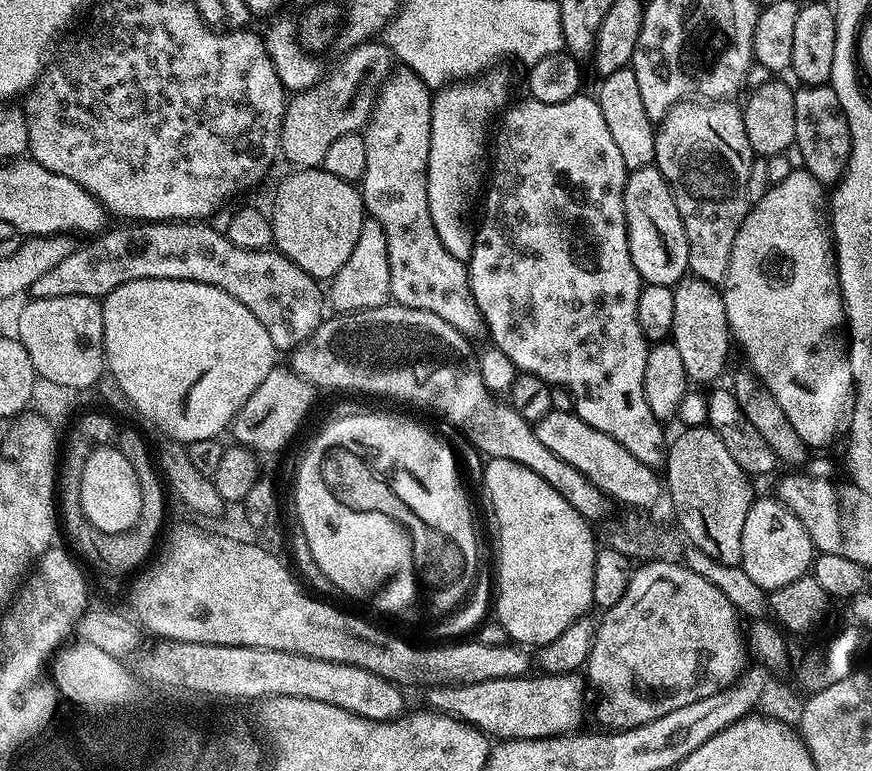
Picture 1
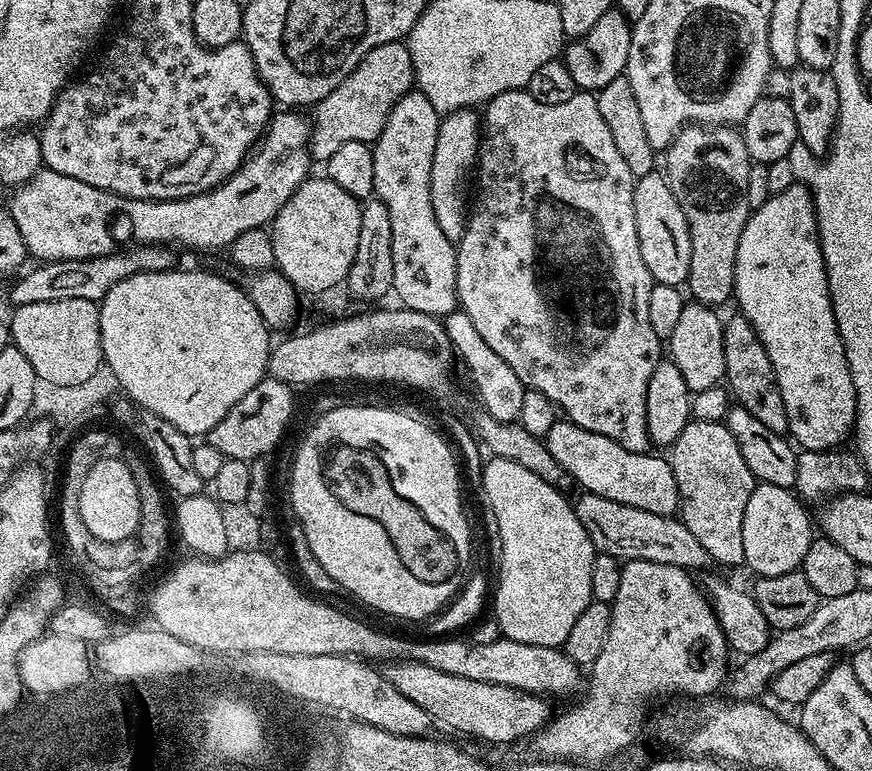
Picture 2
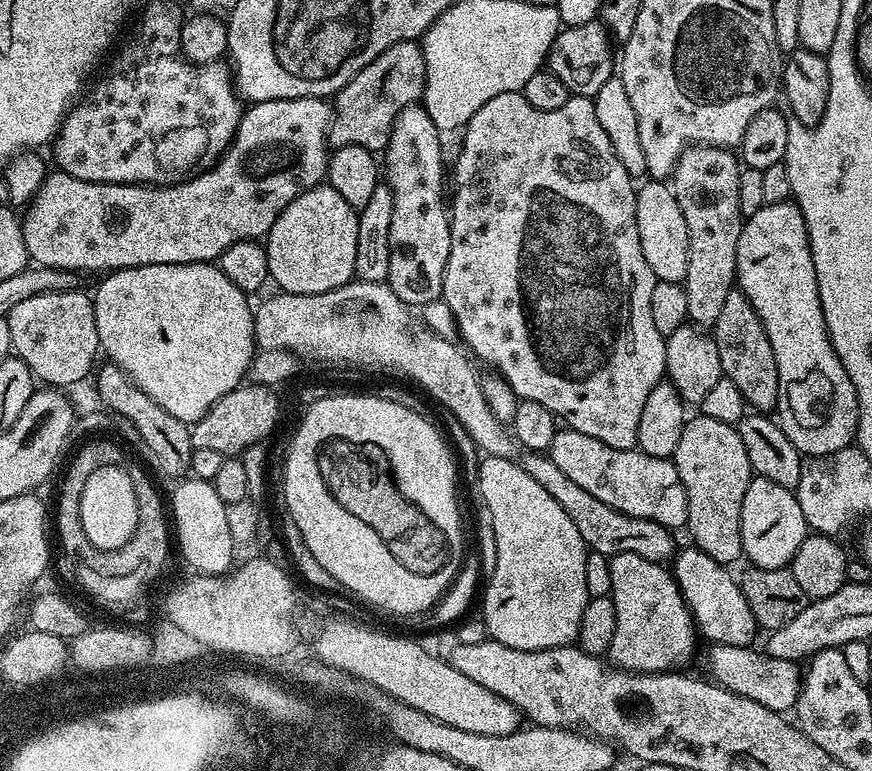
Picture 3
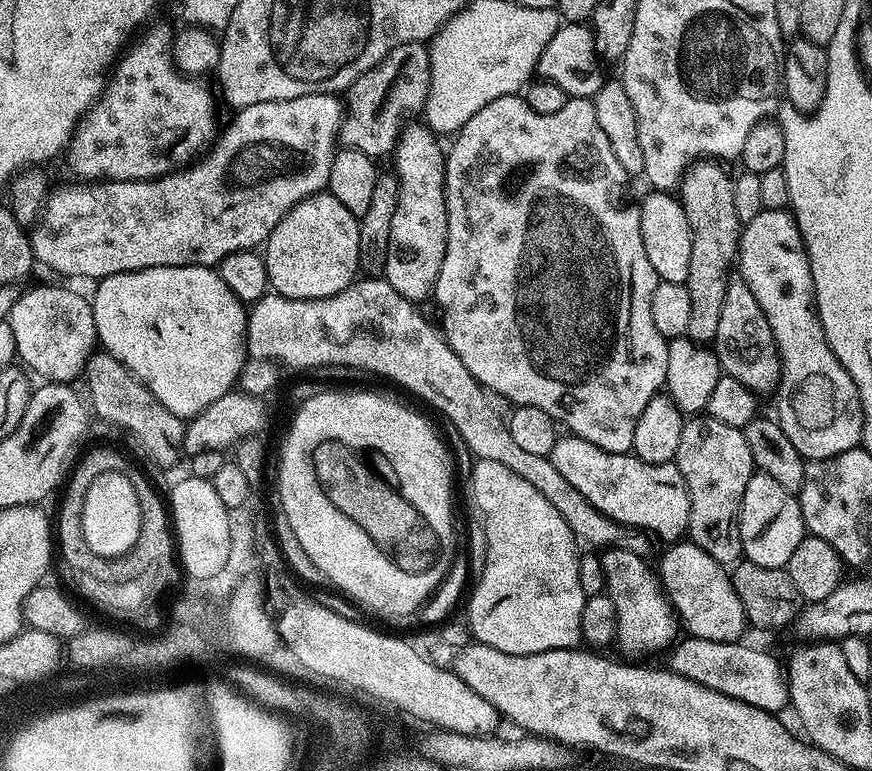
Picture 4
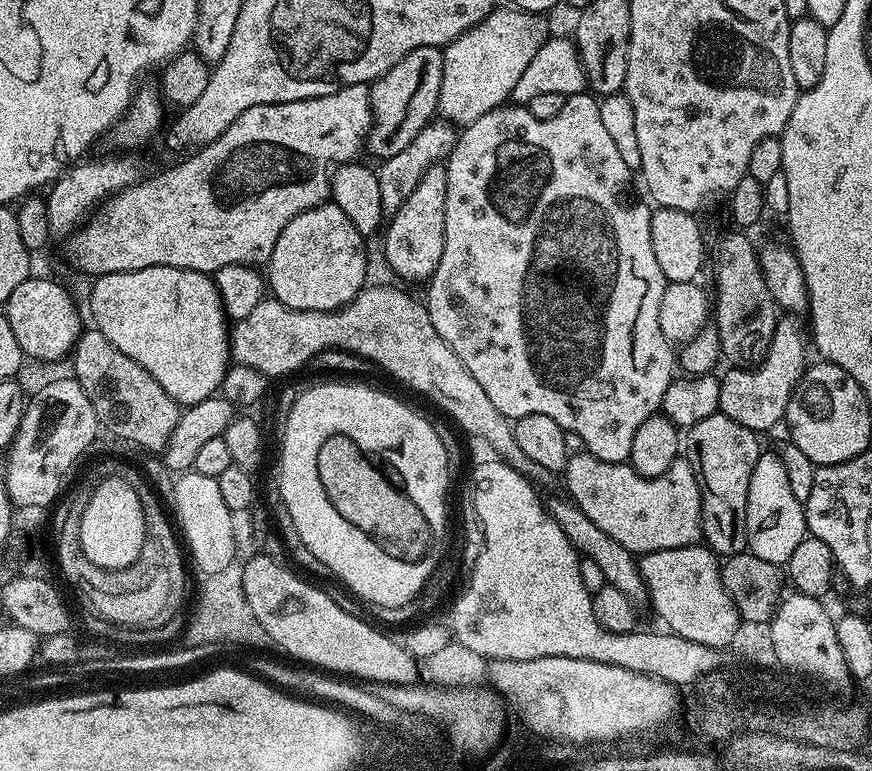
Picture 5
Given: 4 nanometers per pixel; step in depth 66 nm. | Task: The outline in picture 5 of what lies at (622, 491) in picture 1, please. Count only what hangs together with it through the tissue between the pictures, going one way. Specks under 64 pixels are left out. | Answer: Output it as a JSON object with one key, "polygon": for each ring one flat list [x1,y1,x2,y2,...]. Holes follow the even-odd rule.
{"polygon":[[587,450,573,451,568,458,562,479,568,487,567,495,572,503,579,506,582,514,598,526,614,542,618,542,630,553,643,554,658,550,674,550,678,546,690,546,701,539,700,531,700,487,696,481,694,470,686,458,678,458,661,476,643,476,625,462,602,462,602,458,592,455]]}

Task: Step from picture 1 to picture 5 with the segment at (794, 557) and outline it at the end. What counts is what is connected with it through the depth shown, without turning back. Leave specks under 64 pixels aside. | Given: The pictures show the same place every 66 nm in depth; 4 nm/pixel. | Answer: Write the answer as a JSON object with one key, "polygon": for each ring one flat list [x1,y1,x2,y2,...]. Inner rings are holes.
{"polygon":[[768,450,761,451,758,462,750,474,750,494,746,498,747,551,765,562,787,565,790,554,794,554,798,542,802,542,808,532,804,517,804,505,794,498,788,481,788,471,783,459]]}

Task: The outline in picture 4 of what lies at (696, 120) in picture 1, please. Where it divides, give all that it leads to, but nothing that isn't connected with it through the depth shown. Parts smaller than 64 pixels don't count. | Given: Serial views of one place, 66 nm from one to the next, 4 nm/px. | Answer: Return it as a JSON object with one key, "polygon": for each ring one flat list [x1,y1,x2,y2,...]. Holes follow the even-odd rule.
{"polygon":[[704,160,685,173,678,192,680,205,686,210,686,222,690,222,692,245,690,246,690,326,686,336,699,346,713,343,721,320,723,298,726,297,730,279,728,267,733,266,738,256,742,225,734,211,733,177,727,176,716,162]]}

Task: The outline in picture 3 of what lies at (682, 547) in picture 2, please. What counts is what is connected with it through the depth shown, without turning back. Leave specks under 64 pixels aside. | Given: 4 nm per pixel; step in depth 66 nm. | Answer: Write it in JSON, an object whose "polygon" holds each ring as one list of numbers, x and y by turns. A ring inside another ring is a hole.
{"polygon":[[527,450,519,454,520,468,526,470,526,474,530,474,530,478,534,478,534,482,538,482,538,486,542,486,542,490,546,490,546,494,550,494,550,498,554,498,554,502,558,502,558,506,566,510,566,514,570,514,570,522,578,526,578,534,582,534,585,545,591,551,601,552,609,558,615,556,617,552,625,552,657,562,668,562,673,559,678,548,678,543,676,544,675,538,672,537,675,536,673,529,646,518,627,516,606,506,604,502,598,502,594,494,586,494,582,486,574,486,574,482,570,482,570,478,566,478,566,474,562,474,562,470,554,466,552,457,547,454]]}

